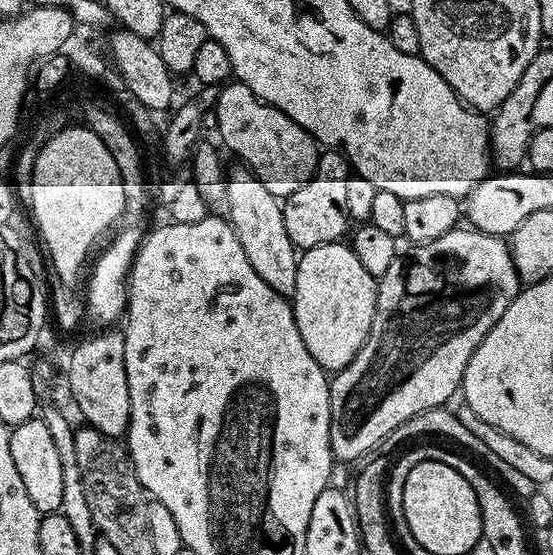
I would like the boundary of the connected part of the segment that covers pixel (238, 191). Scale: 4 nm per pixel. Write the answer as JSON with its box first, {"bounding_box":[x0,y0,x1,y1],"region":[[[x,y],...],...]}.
{"bounding_box":[225,174,299,297],"region":[[[254,174],[250,177],[239,177],[233,183],[226,185],[225,213],[257,277],[261,277],[261,281],[265,281],[269,289],[288,297],[294,296],[297,289],[299,261],[297,249],[289,241],[289,233],[285,233],[284,213],[280,198],[271,194]]]}

